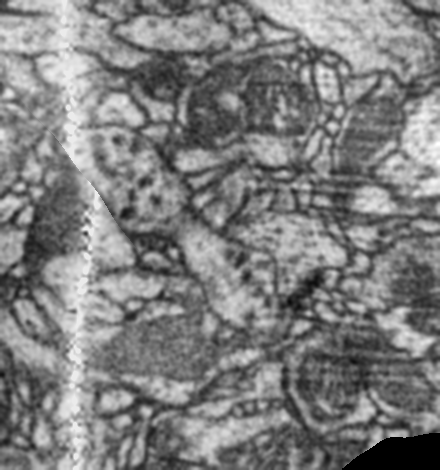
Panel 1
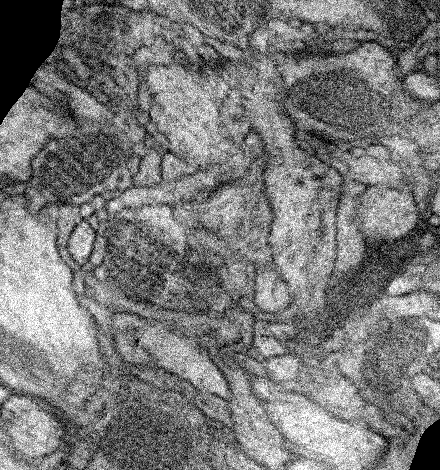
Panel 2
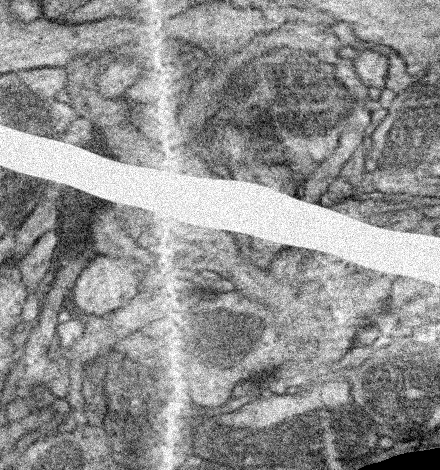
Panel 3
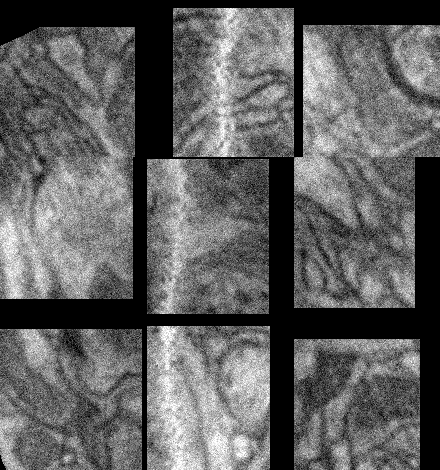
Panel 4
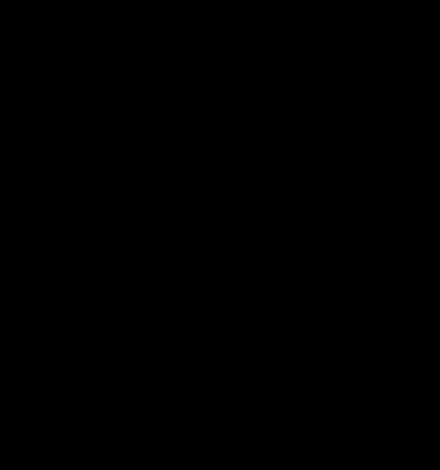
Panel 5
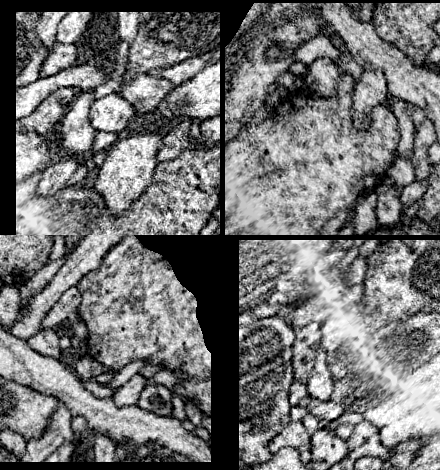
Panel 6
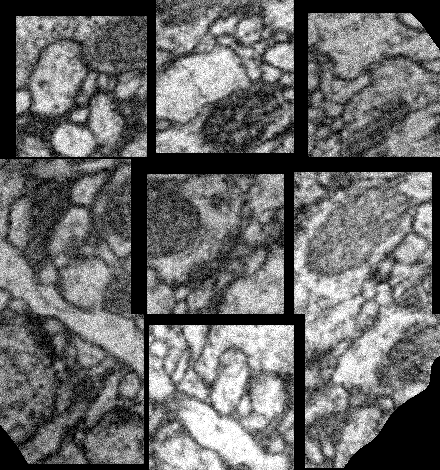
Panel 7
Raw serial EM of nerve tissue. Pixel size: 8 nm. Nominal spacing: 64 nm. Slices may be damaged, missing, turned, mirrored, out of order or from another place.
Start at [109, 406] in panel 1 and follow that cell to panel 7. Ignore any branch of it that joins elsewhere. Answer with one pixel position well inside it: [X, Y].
[227, 391]

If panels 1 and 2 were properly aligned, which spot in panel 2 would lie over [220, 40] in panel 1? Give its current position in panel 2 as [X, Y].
[154, 335]

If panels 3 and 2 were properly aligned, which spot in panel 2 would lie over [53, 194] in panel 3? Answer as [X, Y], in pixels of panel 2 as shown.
[370, 321]

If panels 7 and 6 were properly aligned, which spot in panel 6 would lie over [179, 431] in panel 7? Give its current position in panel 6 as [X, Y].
[417, 61]

